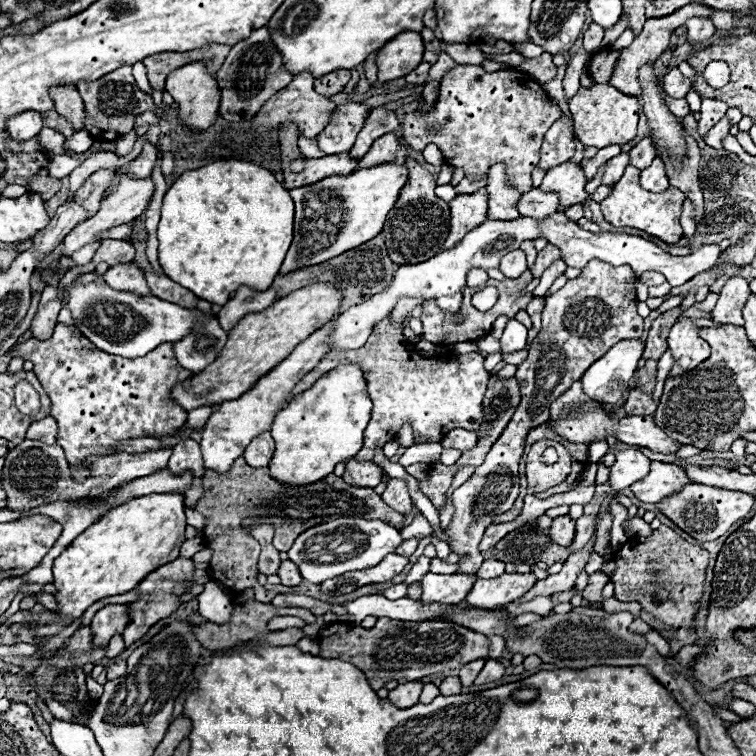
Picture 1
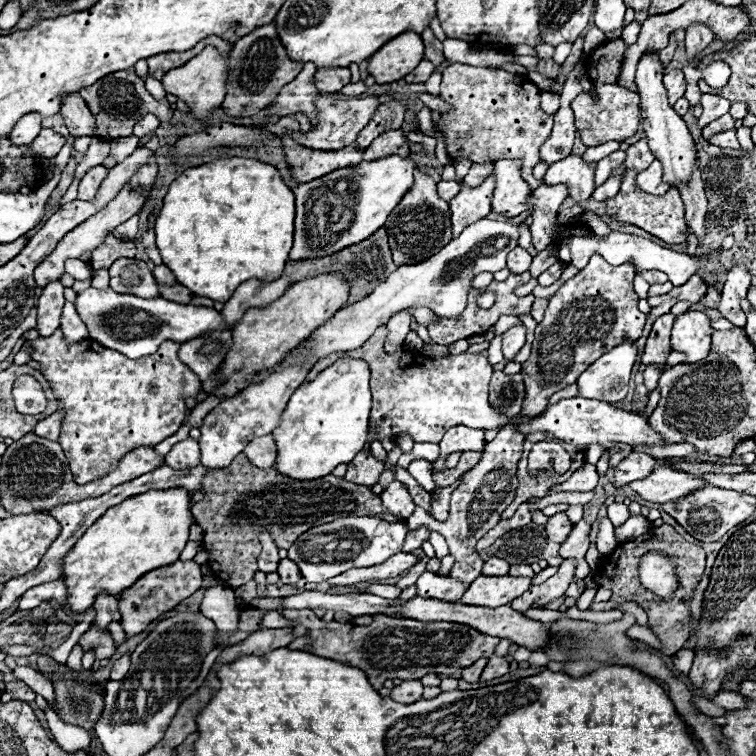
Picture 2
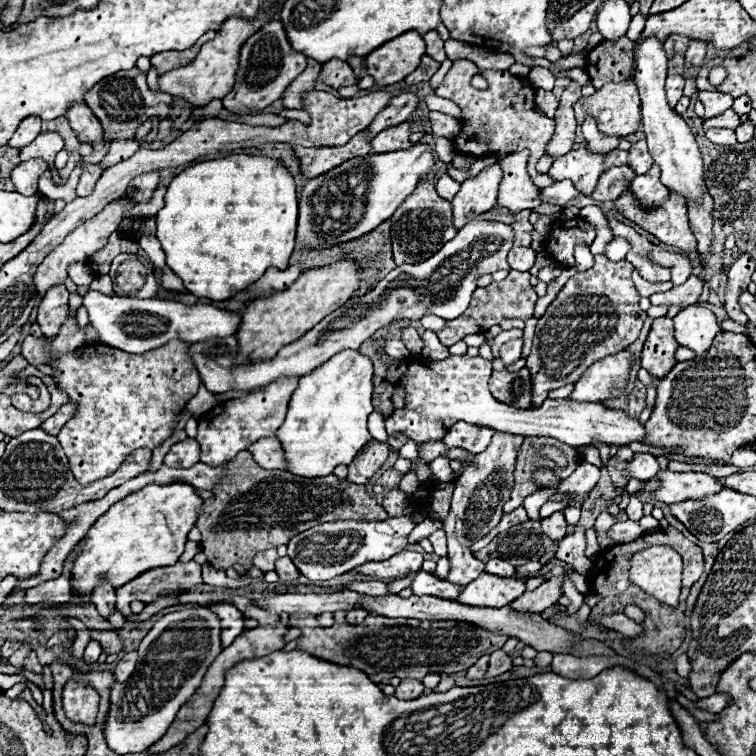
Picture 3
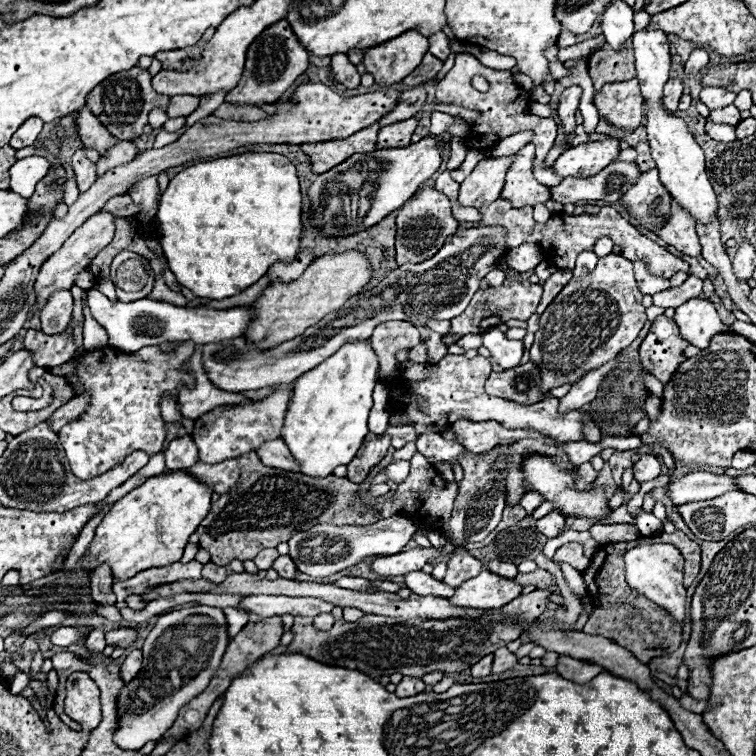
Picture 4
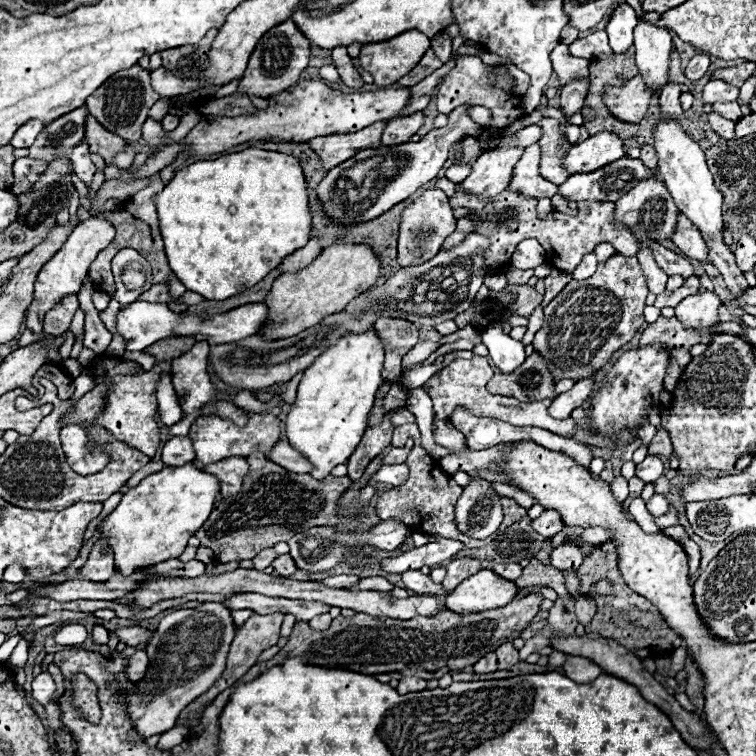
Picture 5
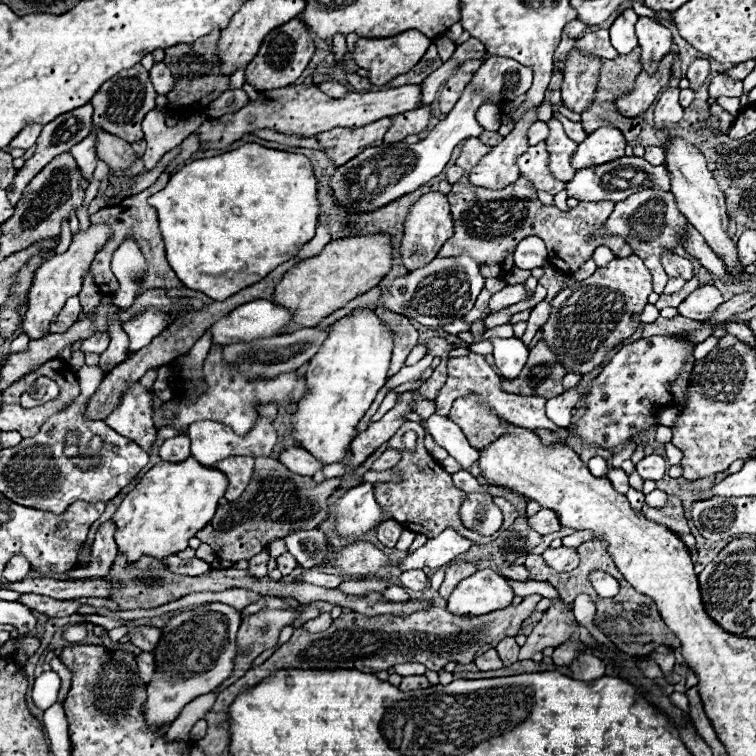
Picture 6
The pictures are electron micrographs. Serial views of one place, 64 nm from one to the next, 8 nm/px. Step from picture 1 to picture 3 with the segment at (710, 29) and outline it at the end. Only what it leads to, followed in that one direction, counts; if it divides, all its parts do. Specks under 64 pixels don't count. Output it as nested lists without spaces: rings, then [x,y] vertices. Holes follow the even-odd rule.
[[[690,42],[686,50],[686,68],[690,66],[702,66],[706,56],[706,42]]]

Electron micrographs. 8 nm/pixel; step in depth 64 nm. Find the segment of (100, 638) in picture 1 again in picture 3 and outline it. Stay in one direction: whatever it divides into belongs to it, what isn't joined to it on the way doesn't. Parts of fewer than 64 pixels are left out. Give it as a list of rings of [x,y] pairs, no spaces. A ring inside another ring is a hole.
[[[104,582],[104,584],[96,586],[96,588],[94,588],[94,592],[92,592],[92,602],[94,602],[94,606],[98,608],[100,616],[108,618],[108,614],[110,614],[110,612],[114,612],[114,604],[116,604],[114,588],[112,588],[108,582]]]

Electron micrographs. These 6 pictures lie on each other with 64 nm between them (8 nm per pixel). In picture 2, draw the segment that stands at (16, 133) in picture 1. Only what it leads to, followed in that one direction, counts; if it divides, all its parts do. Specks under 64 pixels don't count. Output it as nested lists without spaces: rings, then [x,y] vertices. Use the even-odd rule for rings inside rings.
[[[26,114],[26,118],[20,118],[10,134],[10,142],[16,146],[30,144],[42,130],[42,116],[40,114]]]

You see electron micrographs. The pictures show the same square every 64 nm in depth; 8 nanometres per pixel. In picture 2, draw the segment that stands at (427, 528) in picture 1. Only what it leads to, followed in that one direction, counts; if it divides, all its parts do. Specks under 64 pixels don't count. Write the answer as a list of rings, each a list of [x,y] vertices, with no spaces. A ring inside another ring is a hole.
[[[594,254],[588,266],[566,280],[550,298],[544,320],[536,326],[532,354],[522,364],[522,374],[526,374],[526,402],[520,410],[522,416],[542,412],[548,398],[564,386],[574,384],[590,362],[624,342],[636,342],[640,338],[646,314],[638,310],[640,298],[632,286],[634,274],[636,270],[632,262],[612,266],[602,256]],[[508,426],[508,428],[502,428],[492,442],[486,444],[480,462],[472,470],[468,470],[466,476],[462,476],[460,486],[452,492],[452,506],[450,506],[452,514],[448,516],[446,522],[436,521],[419,506],[415,507],[408,518],[410,530],[425,526],[429,530],[440,532],[446,538],[450,556],[454,556],[456,560],[450,572],[450,578],[470,584],[474,578],[478,578],[478,574],[482,574],[484,560],[476,554],[474,546],[490,528],[494,528],[500,522],[500,514],[514,500],[516,486],[518,486],[516,464],[522,456],[522,442],[524,442],[524,436],[518,434],[514,426]]]

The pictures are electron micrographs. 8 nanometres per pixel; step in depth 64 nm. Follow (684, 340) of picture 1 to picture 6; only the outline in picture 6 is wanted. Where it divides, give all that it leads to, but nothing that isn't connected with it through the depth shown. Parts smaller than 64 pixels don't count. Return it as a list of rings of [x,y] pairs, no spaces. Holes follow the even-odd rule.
[[[704,284],[700,288],[696,288],[680,306],[678,306],[678,314],[692,318],[696,322],[702,322],[702,318],[710,316],[710,310],[714,310],[714,306],[720,306],[724,302],[722,292],[714,286],[714,284]]]

